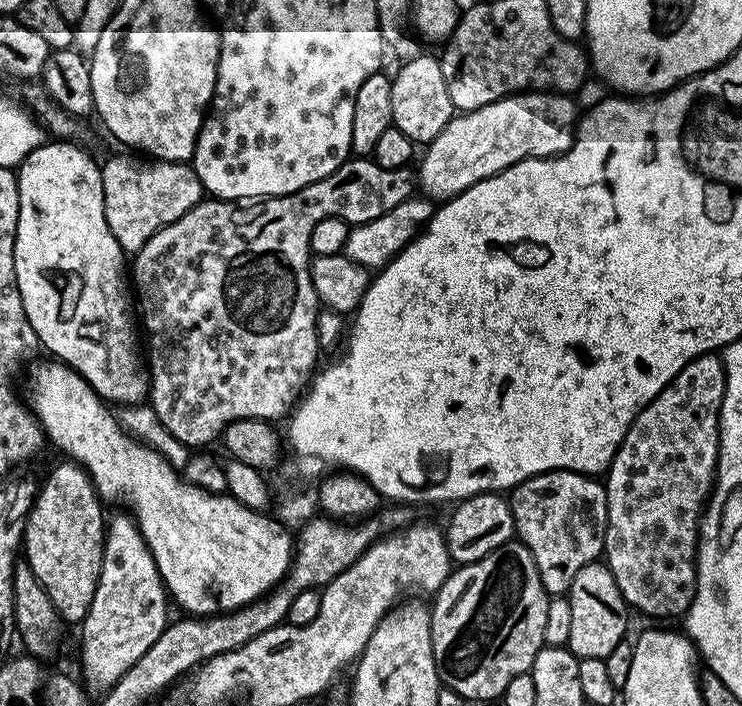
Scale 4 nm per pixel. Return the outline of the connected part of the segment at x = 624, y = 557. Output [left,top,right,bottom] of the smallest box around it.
[602,354,725,618]

